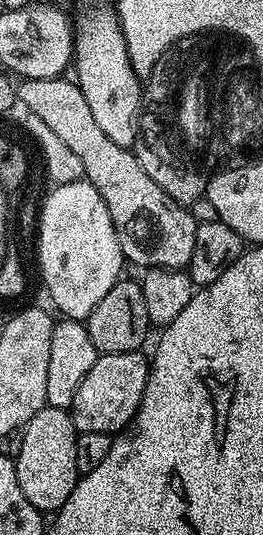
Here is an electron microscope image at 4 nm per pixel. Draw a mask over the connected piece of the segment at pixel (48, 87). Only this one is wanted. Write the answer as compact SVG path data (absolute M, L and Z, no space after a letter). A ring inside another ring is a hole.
M69 76L48 79L22 79L17 82L18 101L29 116L40 119L44 127L56 134L56 139L79 157L85 180L100 191L112 215L112 227L118 236L123 258L147 269L186 269L192 259L192 247L196 243L198 222L187 206L176 203L160 183L149 177L140 167L130 149L120 147L100 131L92 111L88 111L88 99Z

